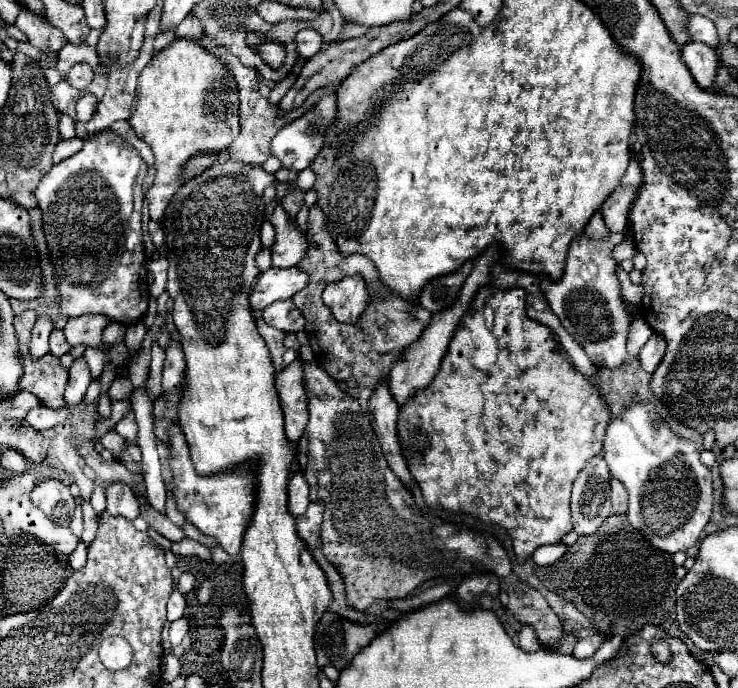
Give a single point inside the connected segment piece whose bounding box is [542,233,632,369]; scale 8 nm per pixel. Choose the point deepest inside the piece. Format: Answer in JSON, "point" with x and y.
{"point":[587,299]}

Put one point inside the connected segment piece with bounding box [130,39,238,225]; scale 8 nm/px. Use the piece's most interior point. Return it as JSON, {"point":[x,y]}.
{"point":[186,103]}

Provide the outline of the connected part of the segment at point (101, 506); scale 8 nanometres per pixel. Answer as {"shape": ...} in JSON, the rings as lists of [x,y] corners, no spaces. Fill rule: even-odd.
{"shape":[[[94,489],[92,497],[90,497],[90,503],[92,503],[96,515],[102,515],[104,509],[106,509],[106,497],[104,497],[104,491],[102,491],[102,489]]]}

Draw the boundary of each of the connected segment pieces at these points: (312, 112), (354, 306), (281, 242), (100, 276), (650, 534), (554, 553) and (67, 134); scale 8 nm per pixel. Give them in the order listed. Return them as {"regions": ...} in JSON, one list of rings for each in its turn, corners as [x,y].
{"regions":[[[[330,87],[328,93],[326,93],[326,97],[320,99],[318,105],[310,107],[302,117],[298,117],[298,119],[294,119],[292,123],[284,125],[284,127],[276,133],[276,137],[274,137],[272,143],[270,143],[270,155],[276,157],[276,159],[280,159],[284,169],[294,169],[294,171],[302,171],[302,169],[306,169],[306,167],[310,165],[310,161],[316,157],[318,149],[322,147],[324,127],[332,123],[334,115],[336,115],[334,89]]],[[[344,277],[336,283],[328,283],[322,301],[337,321],[356,323],[372,299],[362,277]]],[[[276,205],[270,223],[276,227],[276,241],[272,245],[274,267],[294,267],[306,255],[306,235],[302,235],[294,221],[288,219],[282,205]]],[[[102,129],[76,155],[52,165],[42,177],[34,197],[42,211],[42,229],[48,243],[50,263],[54,265],[56,289],[60,293],[60,315],[78,317],[98,313],[110,321],[130,325],[146,317],[148,283],[146,283],[146,249],[142,233],[142,183],[148,173],[146,161],[138,149],[122,141],[110,129]]],[[[634,403],[622,417],[614,417],[604,437],[604,457],[610,475],[626,485],[628,521],[654,547],[676,553],[692,547],[704,531],[712,511],[710,469],[700,463],[698,449],[678,439],[660,419],[652,403]]],[[[558,543],[558,545],[544,545],[540,549],[534,551],[532,559],[536,565],[548,565],[548,563],[556,563],[558,557],[564,557],[564,553],[568,551],[568,545]]],[[[58,113],[58,131],[60,131],[62,139],[72,139],[76,135],[74,121],[70,119],[68,113]]]]}

